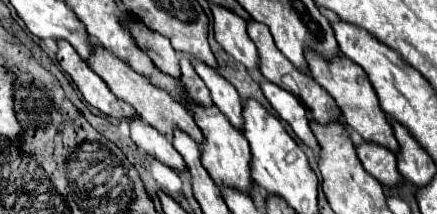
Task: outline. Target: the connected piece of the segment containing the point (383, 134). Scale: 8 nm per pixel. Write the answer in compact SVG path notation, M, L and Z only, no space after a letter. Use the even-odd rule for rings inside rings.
M307 51L307 63L311 67L311 77L335 99L335 103L343 111L343 117L345 117L347 125L351 129L355 129L365 141L383 145L383 147L387 147L389 151L393 151L397 155L399 153L399 143L395 139L391 121L389 121L387 113L379 107L379 97L375 95L375 89L371 87L363 67L359 67L357 63L353 63L345 55L327 61L319 55L315 55L313 51Z

